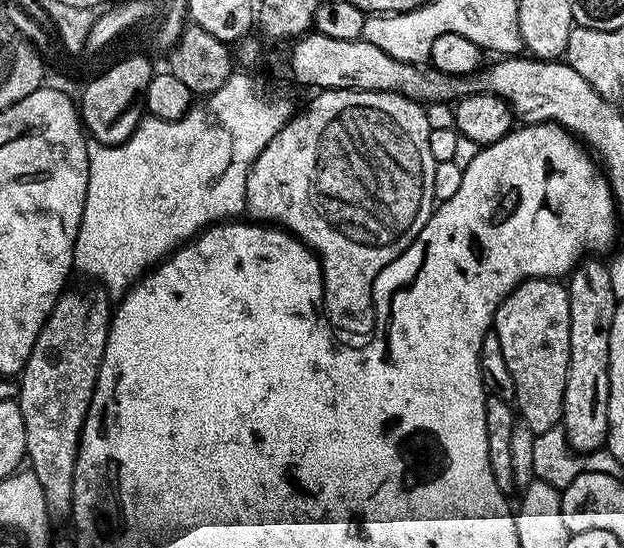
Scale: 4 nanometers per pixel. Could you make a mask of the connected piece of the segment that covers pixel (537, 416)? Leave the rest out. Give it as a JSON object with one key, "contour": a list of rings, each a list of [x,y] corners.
{"contour":[[[538,278],[524,280],[516,284],[503,298],[493,315],[492,331],[497,333],[499,347],[503,350],[503,358],[507,362],[507,370],[511,370],[511,378],[515,382],[515,412],[520,423],[534,432],[546,432],[558,427],[563,414],[563,390],[567,386],[567,366],[569,365],[569,347],[571,346],[571,306],[569,305],[568,287],[557,278]]]}

